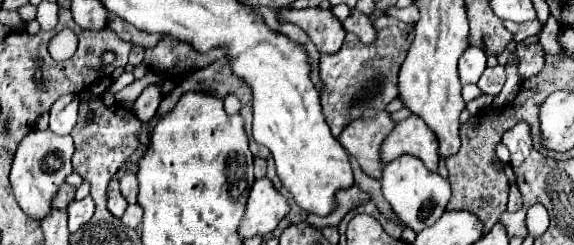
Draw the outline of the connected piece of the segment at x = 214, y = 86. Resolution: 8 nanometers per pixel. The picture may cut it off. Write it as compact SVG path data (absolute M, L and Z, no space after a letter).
M220 59L220 61L214 61L212 65L204 67L204 69L198 69L196 73L192 73L188 79L184 79L170 95L166 95L158 107L158 115L150 121L150 129L154 129L156 121L168 113L174 103L180 99L182 93L186 91L206 91L210 95L216 95L216 97L226 97L228 93L236 95L240 101L242 101L242 117L246 121L246 131L248 131L248 137L250 135L250 125L252 125L252 91L250 87L240 81L238 83L238 77L234 77L234 73L230 75L230 63L228 59Z

